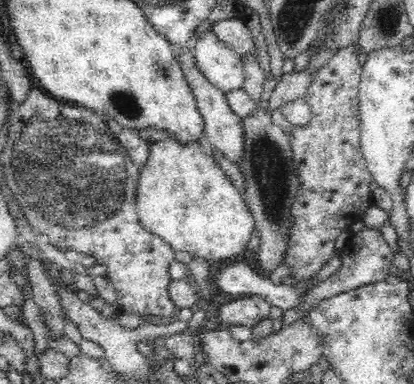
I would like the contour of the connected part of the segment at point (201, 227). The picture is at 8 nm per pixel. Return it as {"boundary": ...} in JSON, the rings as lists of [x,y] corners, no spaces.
{"boundary":[[[109,117],[102,118],[140,170],[137,216],[145,231],[167,243],[174,251],[182,250],[184,254],[188,252],[212,264],[224,264],[230,260],[234,262],[236,256],[247,250],[255,221],[239,189],[232,185],[230,177],[214,163],[212,155],[204,154],[198,143],[182,147],[176,139],[168,138],[148,143],[138,135],[136,129],[121,127],[120,123]]]}

